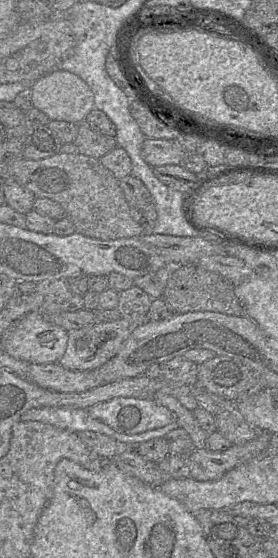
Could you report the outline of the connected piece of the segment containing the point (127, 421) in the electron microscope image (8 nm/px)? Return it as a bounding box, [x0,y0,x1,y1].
[86,397,174,435]

